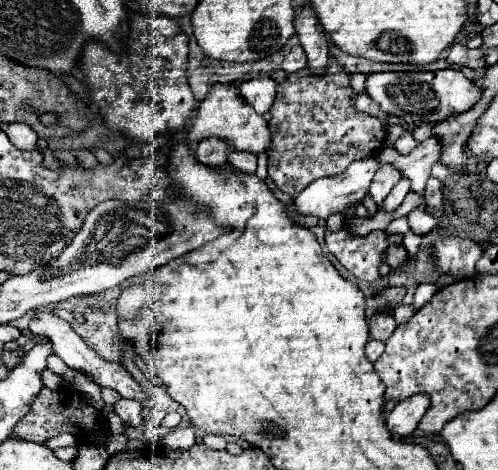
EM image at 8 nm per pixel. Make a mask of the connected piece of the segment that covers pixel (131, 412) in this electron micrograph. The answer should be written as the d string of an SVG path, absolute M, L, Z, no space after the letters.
M120 399L118 401L118 415L124 423L132 425L132 427L138 427L142 425L142 403L136 401L136 399Z

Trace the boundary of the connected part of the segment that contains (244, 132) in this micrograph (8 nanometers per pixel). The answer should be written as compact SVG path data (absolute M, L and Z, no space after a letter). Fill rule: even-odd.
M214 83L210 87L206 99L202 99L196 109L196 117L192 121L188 139L192 141L192 137L194 137L196 141L200 141L200 139L206 139L212 135L228 139L232 143L232 147L238 151L262 153L270 145L268 123L252 107L248 107L248 103L244 103L244 99L240 99L238 87L232 83Z

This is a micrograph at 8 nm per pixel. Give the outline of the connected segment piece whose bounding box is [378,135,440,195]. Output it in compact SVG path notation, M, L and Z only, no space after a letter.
M432 135L426 141L422 141L410 155L398 155L392 145L386 145L378 151L378 159L380 163L396 165L402 171L402 175L412 181L412 191L422 195L430 177L428 173L432 163L440 159L440 141L436 139L436 135Z

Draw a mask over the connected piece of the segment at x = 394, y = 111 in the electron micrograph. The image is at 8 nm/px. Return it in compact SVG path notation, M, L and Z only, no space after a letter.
M458 69L414 71L414 73L368 73L366 75L366 93L380 105L380 109L388 115L394 115L414 125L444 121L450 115L468 111L480 99L480 91L482 89Z

